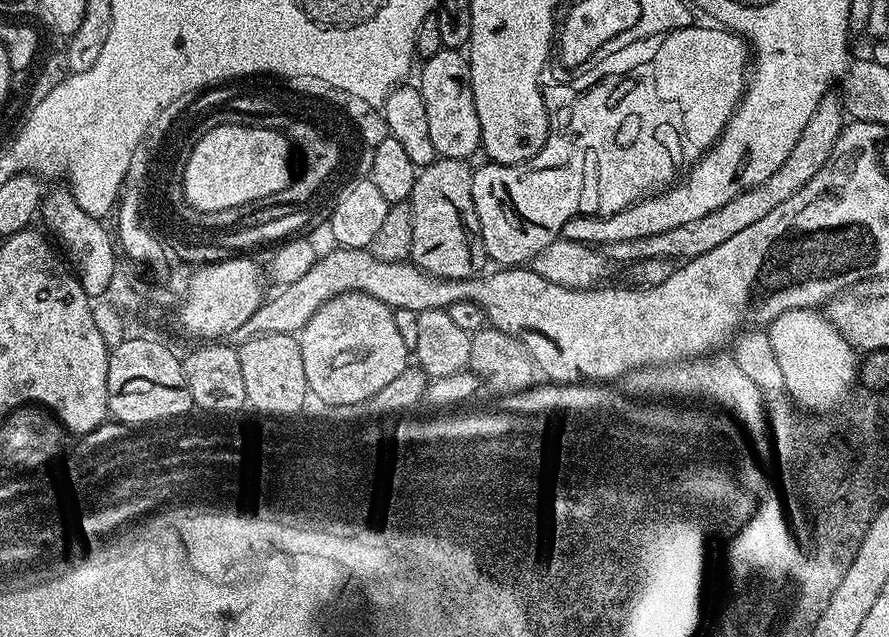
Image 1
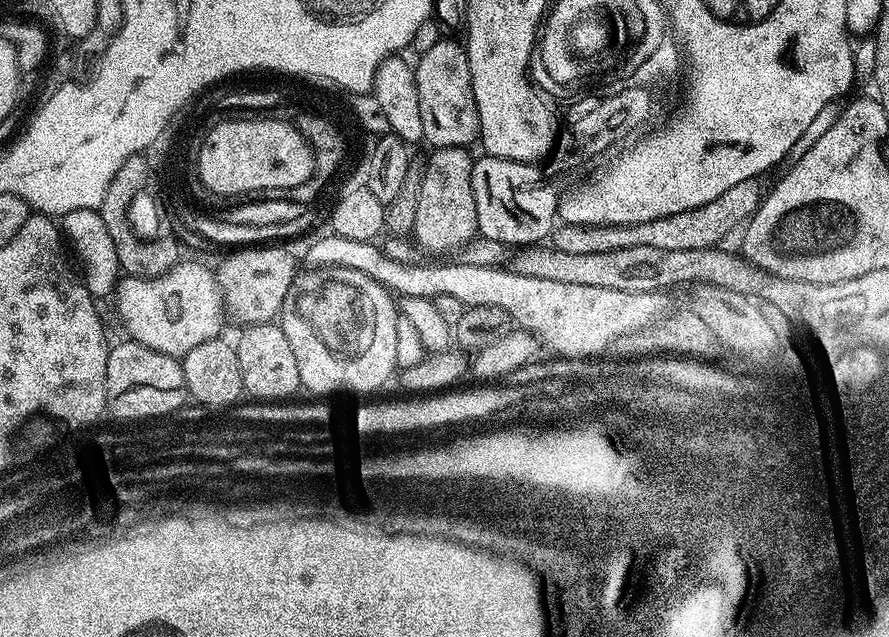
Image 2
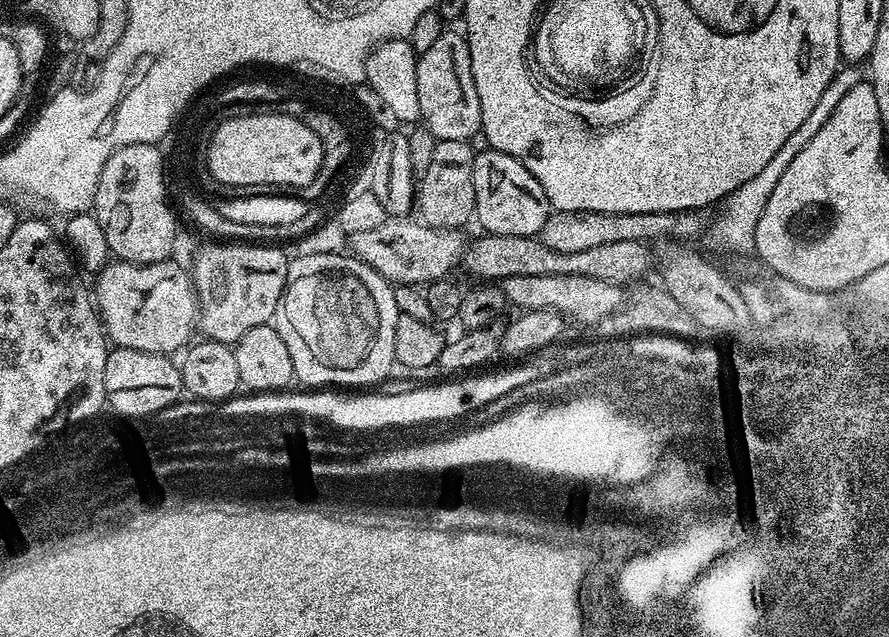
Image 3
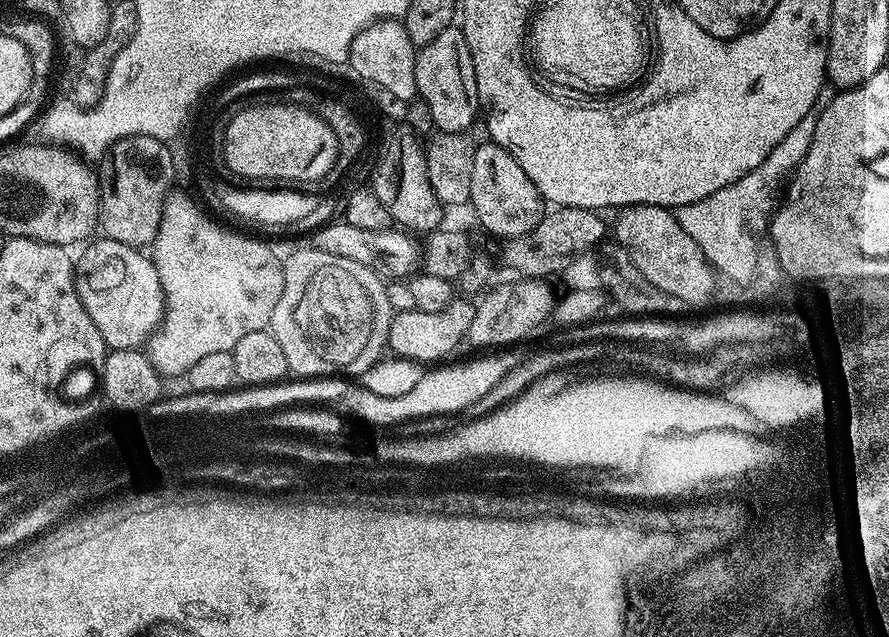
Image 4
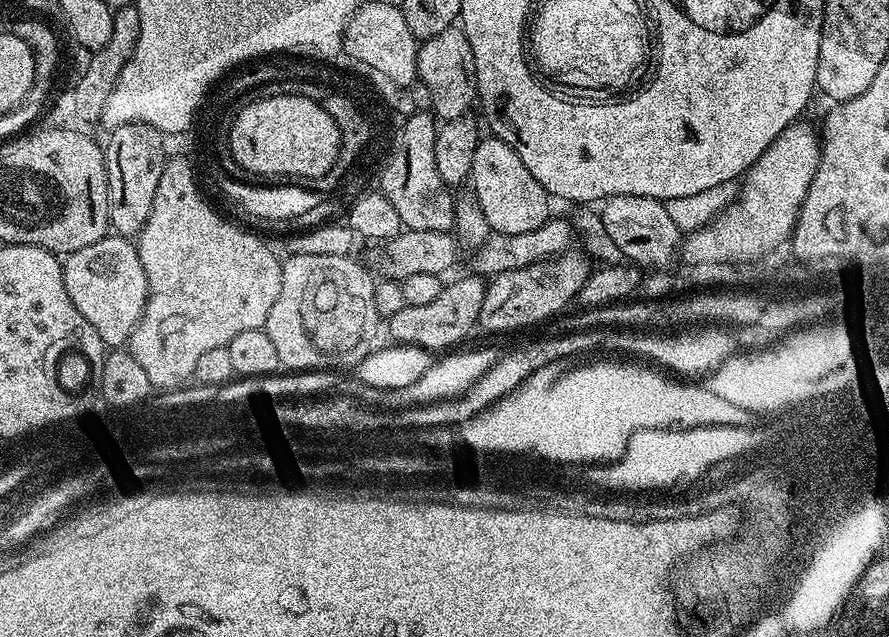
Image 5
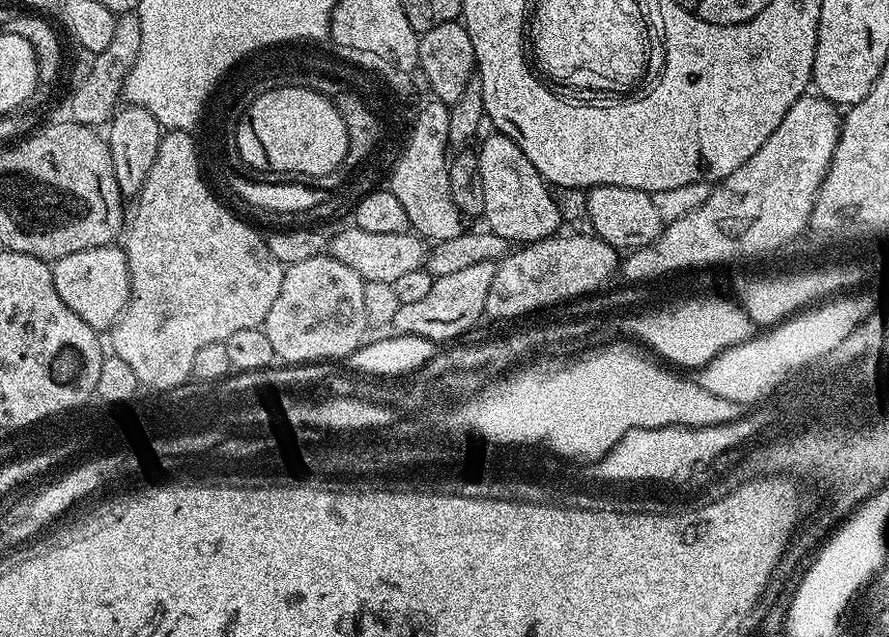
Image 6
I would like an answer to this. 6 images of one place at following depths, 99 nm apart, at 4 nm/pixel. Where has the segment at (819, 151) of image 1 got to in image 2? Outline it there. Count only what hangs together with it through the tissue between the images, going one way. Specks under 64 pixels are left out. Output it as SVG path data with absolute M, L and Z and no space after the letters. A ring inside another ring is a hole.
M759 179L737 182L730 186L730 190L718 194L718 198L706 202L706 206L694 206L694 210L682 210L682 214L670 214L666 218L654 218L650 222L638 222L630 226L561 223L554 232L554 247L566 250L566 254L606 254L608 250L627 250L629 246L654 246L657 250L673 254L695 254L698 250L723 245L723 240L736 227L739 229L747 225L752 215L760 209L760 201L766 195L765 185L760 183Z

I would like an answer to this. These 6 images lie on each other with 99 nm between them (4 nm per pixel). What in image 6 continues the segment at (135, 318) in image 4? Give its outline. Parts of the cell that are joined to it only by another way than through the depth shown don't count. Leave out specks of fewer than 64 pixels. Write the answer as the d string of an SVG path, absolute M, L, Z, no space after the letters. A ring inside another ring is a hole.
M109 246L106 248L91 248L90 250L78 250L66 254L66 258L58 258L51 265L54 278L54 290L58 290L58 298L82 318L90 327L104 334L115 325L116 321L128 307L128 301L132 298L132 275L128 269L128 254L123 247Z

